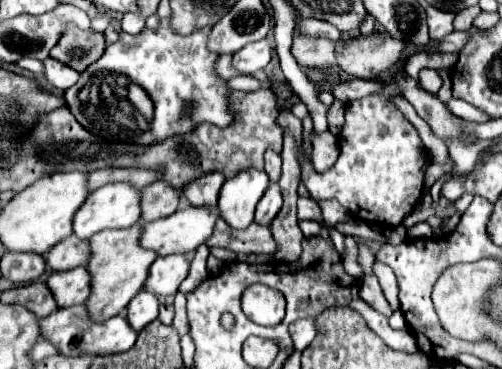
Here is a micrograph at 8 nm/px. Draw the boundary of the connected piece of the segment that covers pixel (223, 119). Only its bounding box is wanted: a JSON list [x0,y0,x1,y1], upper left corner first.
[85,18,235,146]

